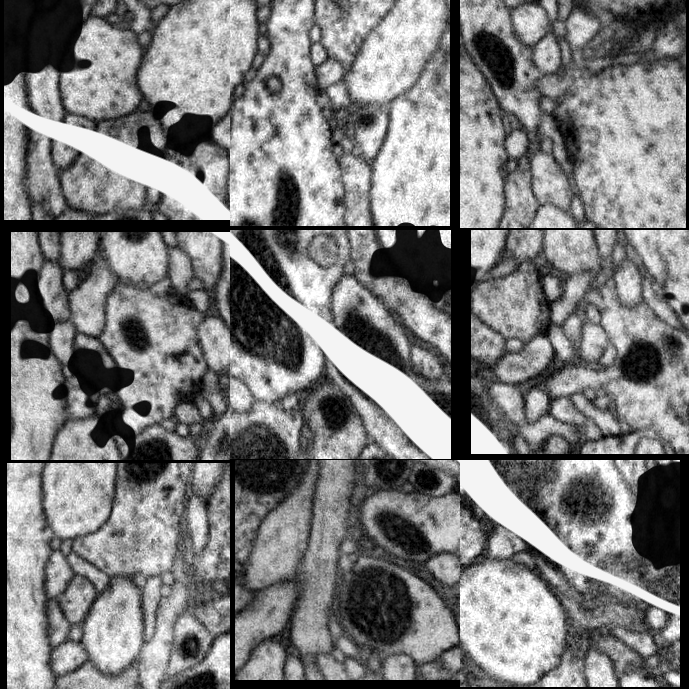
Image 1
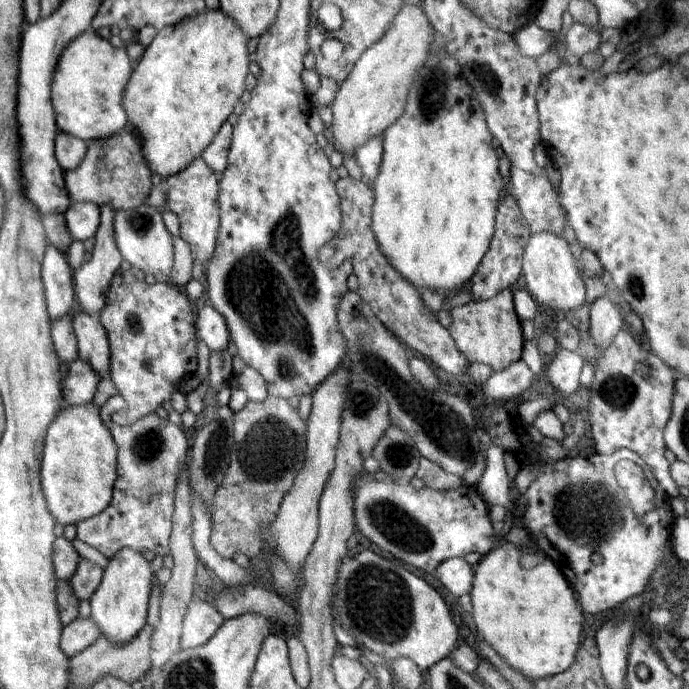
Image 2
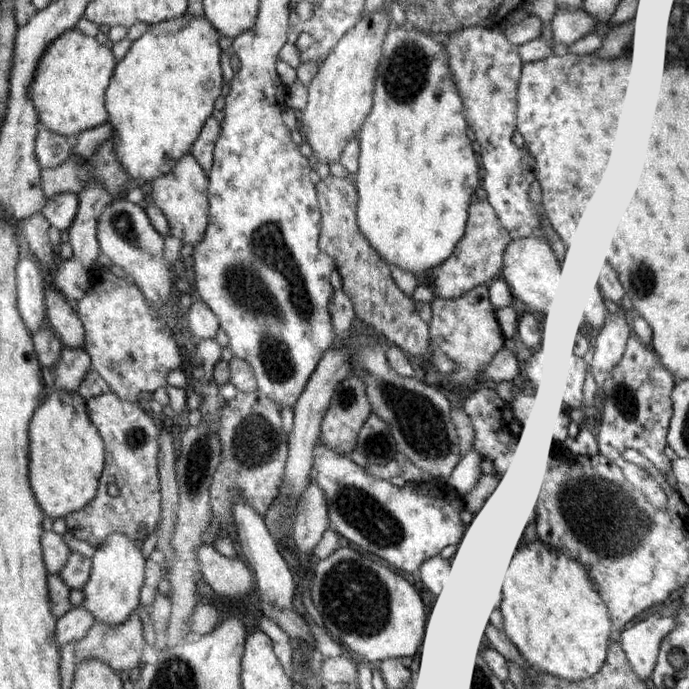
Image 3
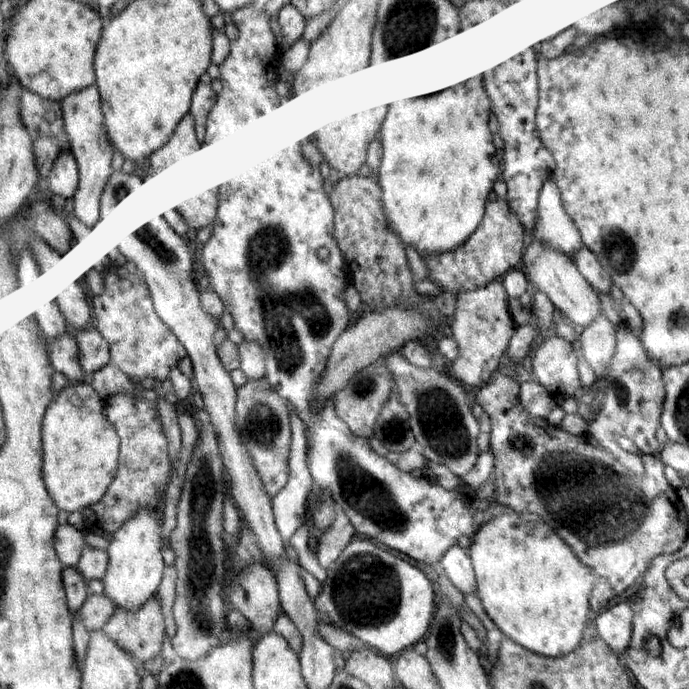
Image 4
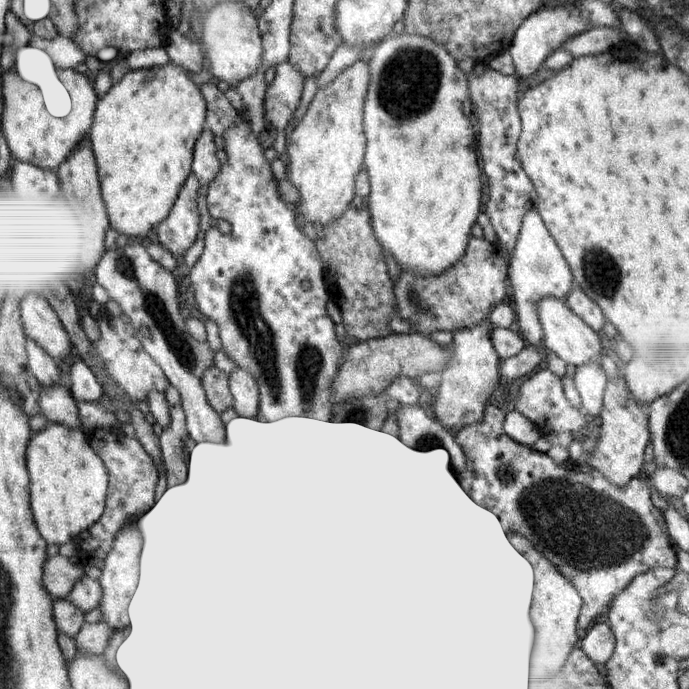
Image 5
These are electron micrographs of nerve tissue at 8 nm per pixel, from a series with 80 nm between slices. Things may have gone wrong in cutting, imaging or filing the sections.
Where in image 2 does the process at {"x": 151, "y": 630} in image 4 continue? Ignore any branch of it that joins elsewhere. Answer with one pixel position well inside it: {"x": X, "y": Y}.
{"x": 130, "y": 662}

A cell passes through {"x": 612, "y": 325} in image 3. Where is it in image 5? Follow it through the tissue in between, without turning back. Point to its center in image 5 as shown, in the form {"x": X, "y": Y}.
{"x": 590, "y": 381}

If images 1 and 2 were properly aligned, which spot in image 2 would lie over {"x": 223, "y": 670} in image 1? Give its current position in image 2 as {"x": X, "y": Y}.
{"x": 228, "y": 653}

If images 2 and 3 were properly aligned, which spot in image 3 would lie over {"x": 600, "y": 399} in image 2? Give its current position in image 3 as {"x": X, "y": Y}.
{"x": 605, "y": 401}

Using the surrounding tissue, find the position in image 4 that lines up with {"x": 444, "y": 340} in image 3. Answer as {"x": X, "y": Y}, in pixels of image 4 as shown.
{"x": 462, "y": 331}

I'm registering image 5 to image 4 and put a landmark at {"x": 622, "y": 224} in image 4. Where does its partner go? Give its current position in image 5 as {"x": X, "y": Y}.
{"x": 607, "y": 253}

